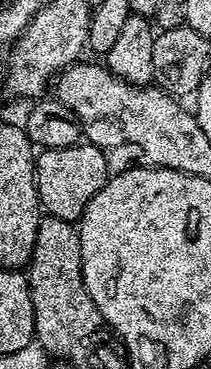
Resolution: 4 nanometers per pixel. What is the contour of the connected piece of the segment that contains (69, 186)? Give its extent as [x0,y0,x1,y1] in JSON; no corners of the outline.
[35,140,108,223]

